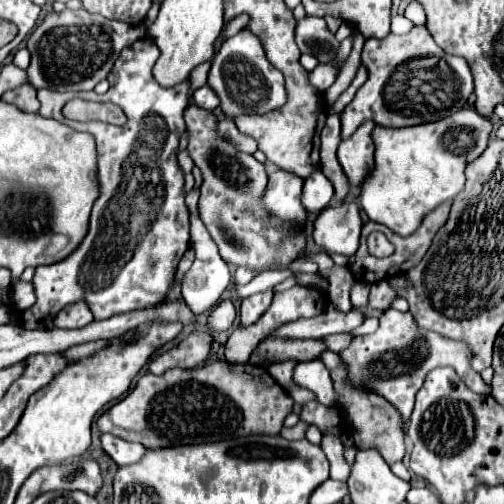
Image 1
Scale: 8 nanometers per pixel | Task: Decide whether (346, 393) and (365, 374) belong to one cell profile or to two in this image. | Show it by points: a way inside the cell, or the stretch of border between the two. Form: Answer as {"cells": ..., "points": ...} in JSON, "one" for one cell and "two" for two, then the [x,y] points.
{"cells":"two","points":[[340,354],[343,361],[348,365],[349,379],[354,386],[373,390],[392,404]]}

